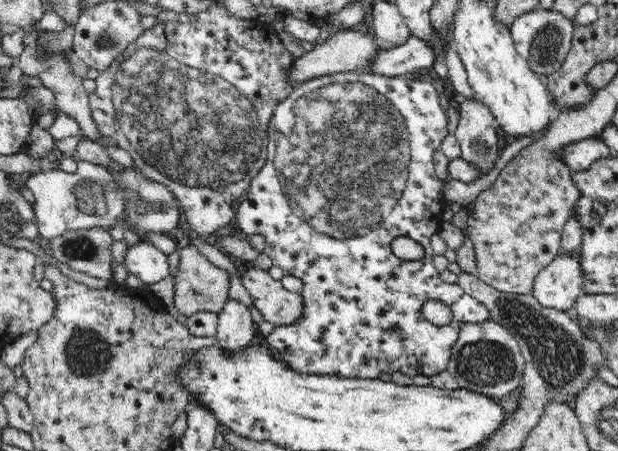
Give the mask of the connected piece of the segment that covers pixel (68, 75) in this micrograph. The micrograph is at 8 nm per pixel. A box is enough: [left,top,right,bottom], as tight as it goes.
[16,33,103,145]

